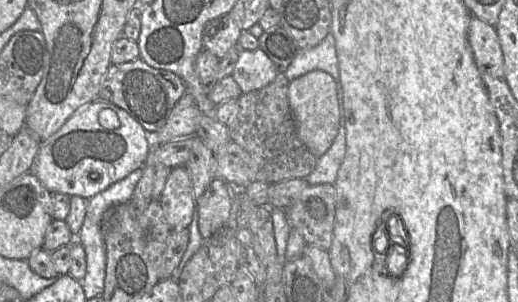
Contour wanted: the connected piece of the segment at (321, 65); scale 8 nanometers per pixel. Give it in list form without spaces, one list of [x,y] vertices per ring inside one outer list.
[[[332,32],[316,46],[299,49],[288,69],[284,72],[289,82],[314,70],[329,73],[337,85],[341,85],[335,38]]]

